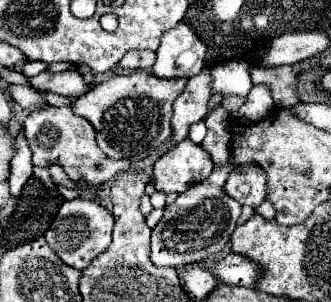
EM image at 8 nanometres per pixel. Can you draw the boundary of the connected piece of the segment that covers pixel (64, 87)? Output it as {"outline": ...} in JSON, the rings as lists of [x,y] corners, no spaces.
{"outline":[[[45,71],[45,73],[39,73],[37,77],[31,77],[29,81],[33,87],[69,97],[73,103],[89,91],[89,85],[83,81],[83,77],[77,71],[63,71],[63,73]]]}

